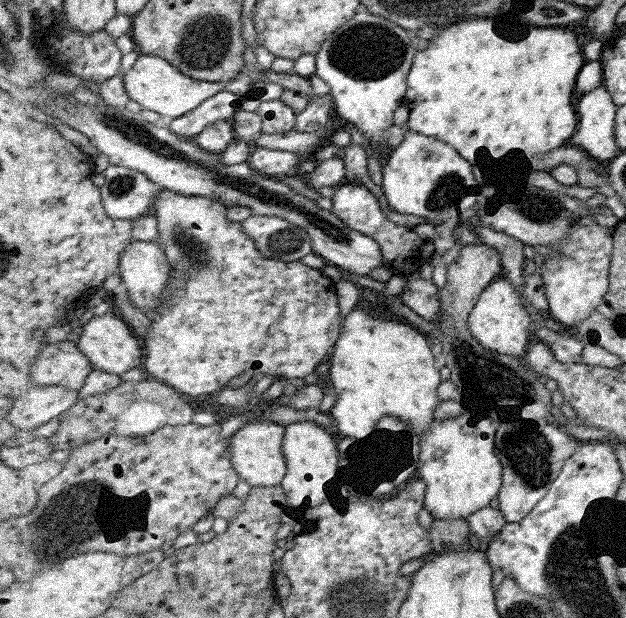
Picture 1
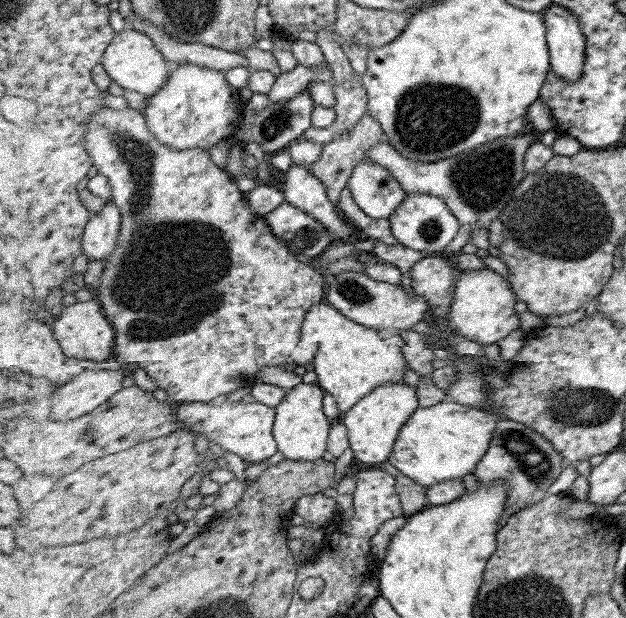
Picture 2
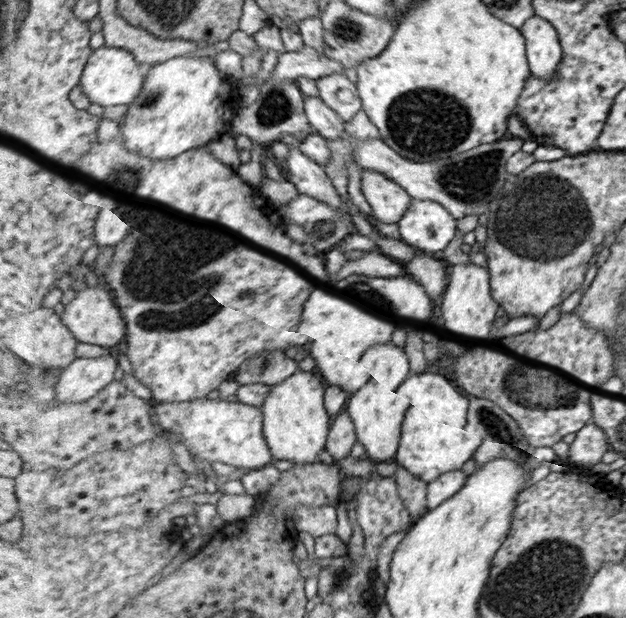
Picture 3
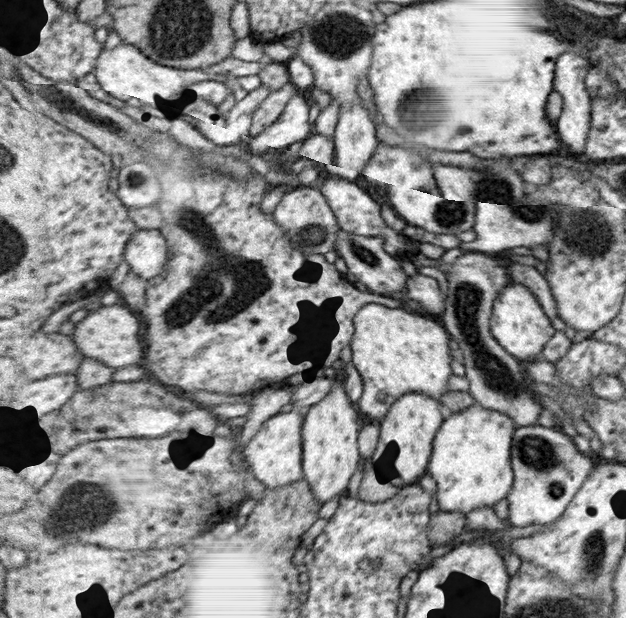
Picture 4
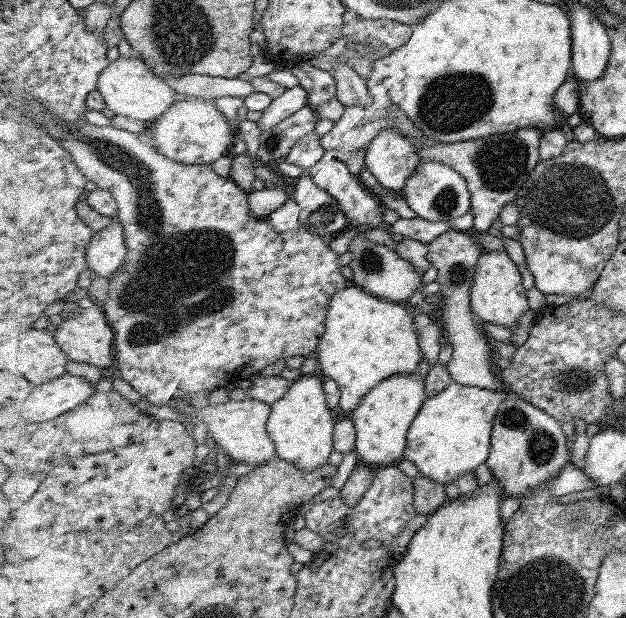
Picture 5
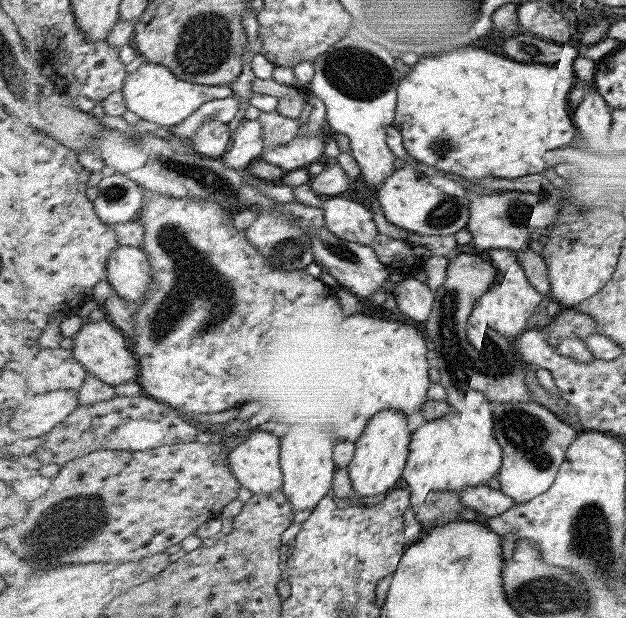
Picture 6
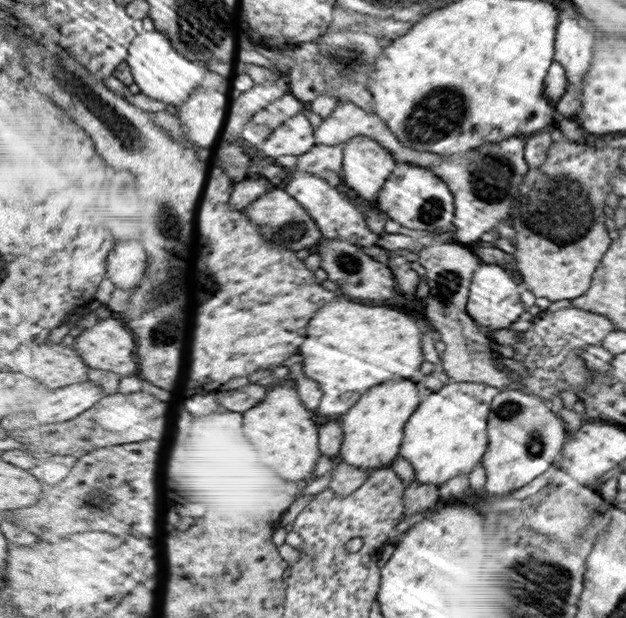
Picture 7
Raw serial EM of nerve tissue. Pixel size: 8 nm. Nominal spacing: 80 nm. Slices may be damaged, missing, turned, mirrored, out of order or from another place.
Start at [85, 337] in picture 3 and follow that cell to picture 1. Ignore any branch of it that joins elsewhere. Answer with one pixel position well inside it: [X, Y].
[110, 343]

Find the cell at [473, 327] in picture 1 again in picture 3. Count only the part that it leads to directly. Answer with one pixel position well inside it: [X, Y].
[467, 301]

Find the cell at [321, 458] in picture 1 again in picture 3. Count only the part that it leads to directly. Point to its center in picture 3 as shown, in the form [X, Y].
[297, 425]

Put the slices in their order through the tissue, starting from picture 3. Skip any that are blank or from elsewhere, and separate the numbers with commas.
3, 2, 5, 7, 4, 6, 1

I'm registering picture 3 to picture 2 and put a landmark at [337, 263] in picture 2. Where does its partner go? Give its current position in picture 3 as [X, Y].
[348, 260]

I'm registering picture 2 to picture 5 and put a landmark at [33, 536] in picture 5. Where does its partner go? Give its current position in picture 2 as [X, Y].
[44, 532]

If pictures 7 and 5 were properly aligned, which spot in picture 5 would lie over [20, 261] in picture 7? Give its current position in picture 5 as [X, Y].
[10, 252]

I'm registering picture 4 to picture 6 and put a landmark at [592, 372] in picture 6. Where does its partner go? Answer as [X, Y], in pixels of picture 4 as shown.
[617, 400]

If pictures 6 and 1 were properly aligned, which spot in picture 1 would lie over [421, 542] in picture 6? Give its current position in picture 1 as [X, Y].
[426, 558]

